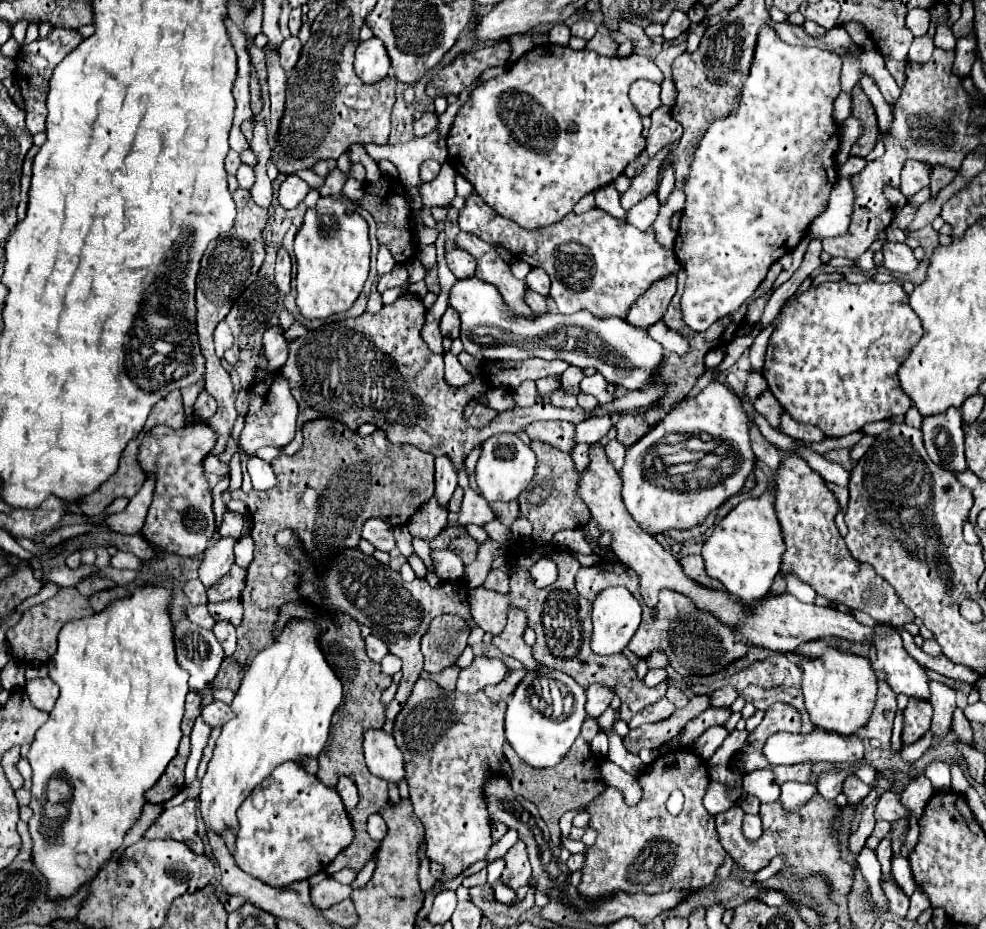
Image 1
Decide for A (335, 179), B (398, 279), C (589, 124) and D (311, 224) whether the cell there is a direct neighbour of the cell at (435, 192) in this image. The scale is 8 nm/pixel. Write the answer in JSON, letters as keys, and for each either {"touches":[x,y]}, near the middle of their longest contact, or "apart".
{"A":"apart","B":"apart","C":{"touches":[452,167]},"D":"apart"}

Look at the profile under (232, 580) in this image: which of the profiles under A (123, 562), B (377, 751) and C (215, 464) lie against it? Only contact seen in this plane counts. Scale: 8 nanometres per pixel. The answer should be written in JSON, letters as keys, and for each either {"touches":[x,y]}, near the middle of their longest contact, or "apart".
{"A":"apart","B":"apart","C":"apart"}

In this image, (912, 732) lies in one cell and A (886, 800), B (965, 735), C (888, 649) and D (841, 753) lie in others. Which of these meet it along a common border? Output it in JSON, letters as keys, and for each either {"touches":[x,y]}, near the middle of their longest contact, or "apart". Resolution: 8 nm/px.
{"A":"apart","B":"apart","C":{"touches":[918,697]},"D":"apart"}

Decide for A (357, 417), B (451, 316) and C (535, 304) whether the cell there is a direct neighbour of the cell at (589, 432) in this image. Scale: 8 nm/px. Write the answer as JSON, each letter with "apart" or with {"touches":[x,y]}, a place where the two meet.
{"A":{"touches":[582,420]},"B":"apart","C":"apart"}

